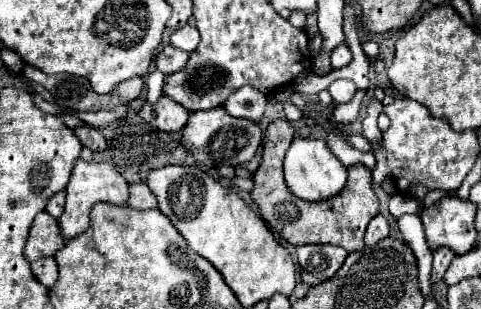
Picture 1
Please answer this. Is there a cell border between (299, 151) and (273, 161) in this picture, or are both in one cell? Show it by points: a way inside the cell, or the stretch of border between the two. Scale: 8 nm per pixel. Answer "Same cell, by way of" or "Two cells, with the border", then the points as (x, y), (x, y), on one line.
Two cells, with the border (297, 136), (286, 152), (284, 178), (290, 192), (298, 196), (298, 198), (313, 203), (333, 198), (346, 185), (347, 167)

